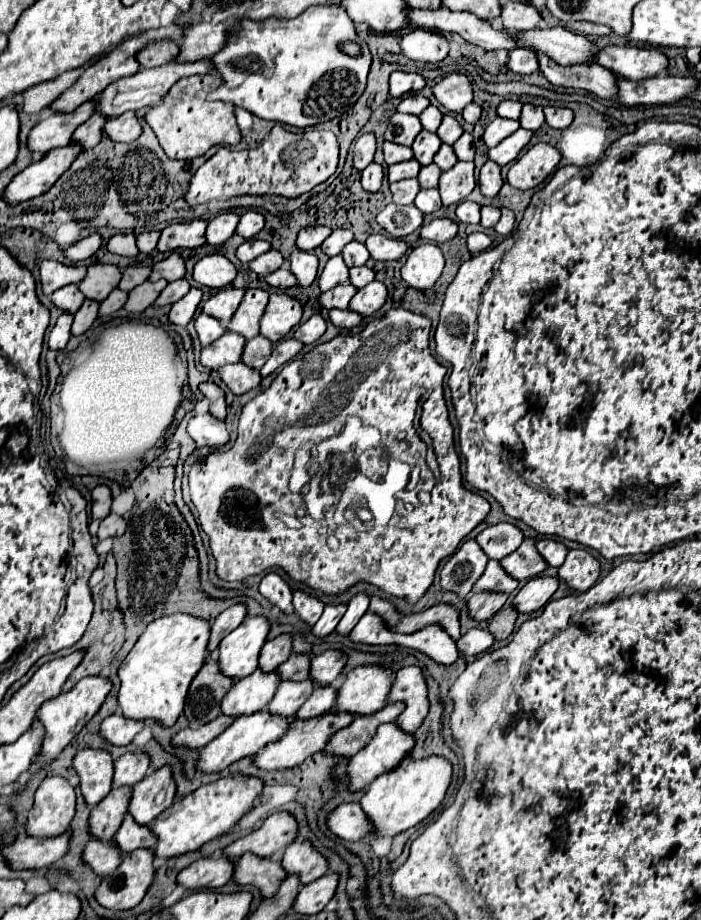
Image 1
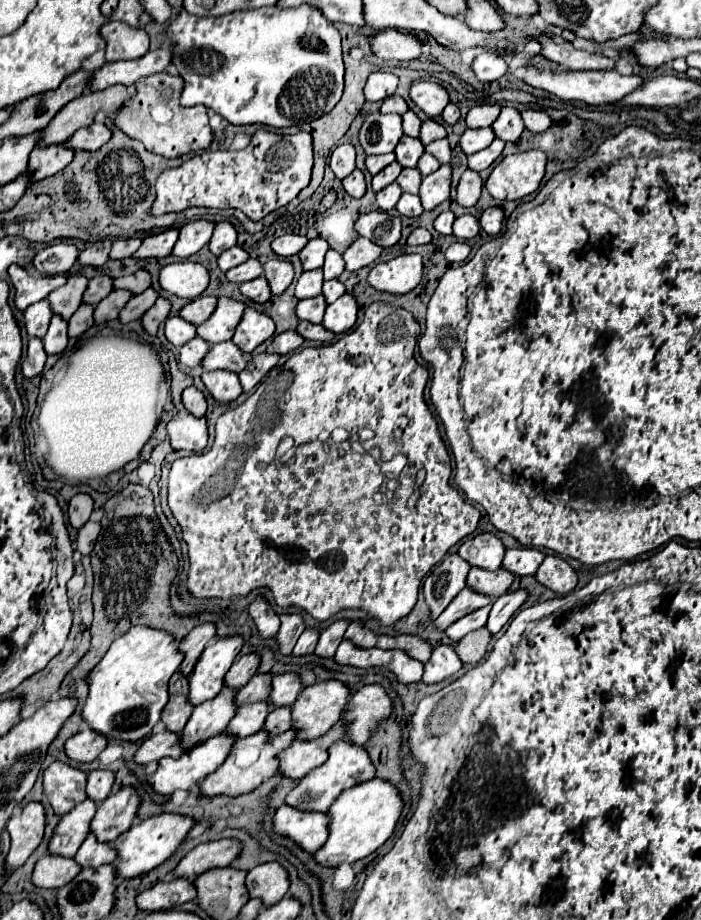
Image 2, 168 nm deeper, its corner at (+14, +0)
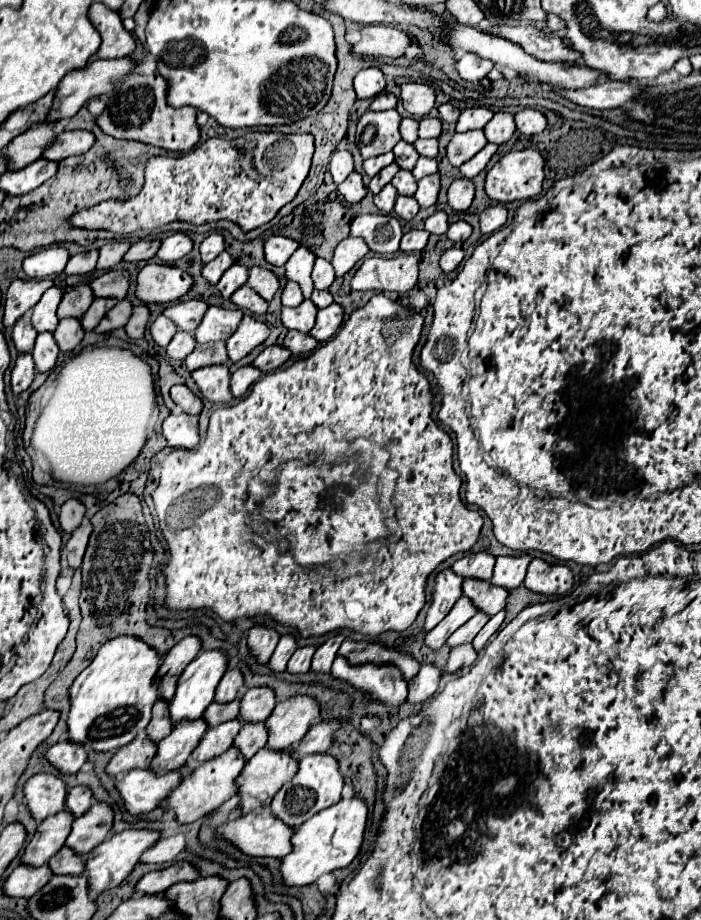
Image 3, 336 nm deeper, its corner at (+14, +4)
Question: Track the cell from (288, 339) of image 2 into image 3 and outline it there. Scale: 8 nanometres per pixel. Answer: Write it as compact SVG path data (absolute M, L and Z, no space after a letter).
M268 346L268 348L264 348L264 350L254 358L252 366L266 374L266 372L272 372L272 370L280 368L288 358L290 358L290 352L288 352L286 348L282 348L282 346Z

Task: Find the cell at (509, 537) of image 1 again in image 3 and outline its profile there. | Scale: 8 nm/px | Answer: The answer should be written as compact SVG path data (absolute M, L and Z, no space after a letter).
M476 552L476 554L466 554L464 558L456 560L452 570L462 576L462 578L476 578L476 580L490 580L492 578L492 568L494 568L496 558L490 556L488 552Z

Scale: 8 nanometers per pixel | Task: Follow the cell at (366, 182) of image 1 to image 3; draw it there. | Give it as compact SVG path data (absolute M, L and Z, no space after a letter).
M352 172L342 184L338 184L338 192L344 196L346 202L356 204L366 196L366 186L362 182L362 176L358 172Z

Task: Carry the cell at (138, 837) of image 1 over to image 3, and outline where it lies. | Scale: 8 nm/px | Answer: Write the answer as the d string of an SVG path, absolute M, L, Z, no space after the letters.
M62 848L60 852L56 852L50 862L48 868L52 870L54 876L80 876L84 868L80 868L80 864L84 864L82 856L72 856L72 852L68 852L68 848Z

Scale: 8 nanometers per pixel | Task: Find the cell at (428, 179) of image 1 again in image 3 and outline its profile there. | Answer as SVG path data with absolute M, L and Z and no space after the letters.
M400 170L394 178L392 178L392 186L398 190L398 194L402 196L414 196L416 192L416 180L412 176L412 172L408 170Z

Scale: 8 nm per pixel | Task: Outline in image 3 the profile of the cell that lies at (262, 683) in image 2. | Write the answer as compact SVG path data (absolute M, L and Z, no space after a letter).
M234 700L232 704L210 704L202 714L208 728L214 728L214 726L218 726L222 722L228 722L228 720L234 720L236 718L236 708L240 706L238 702L240 700Z

